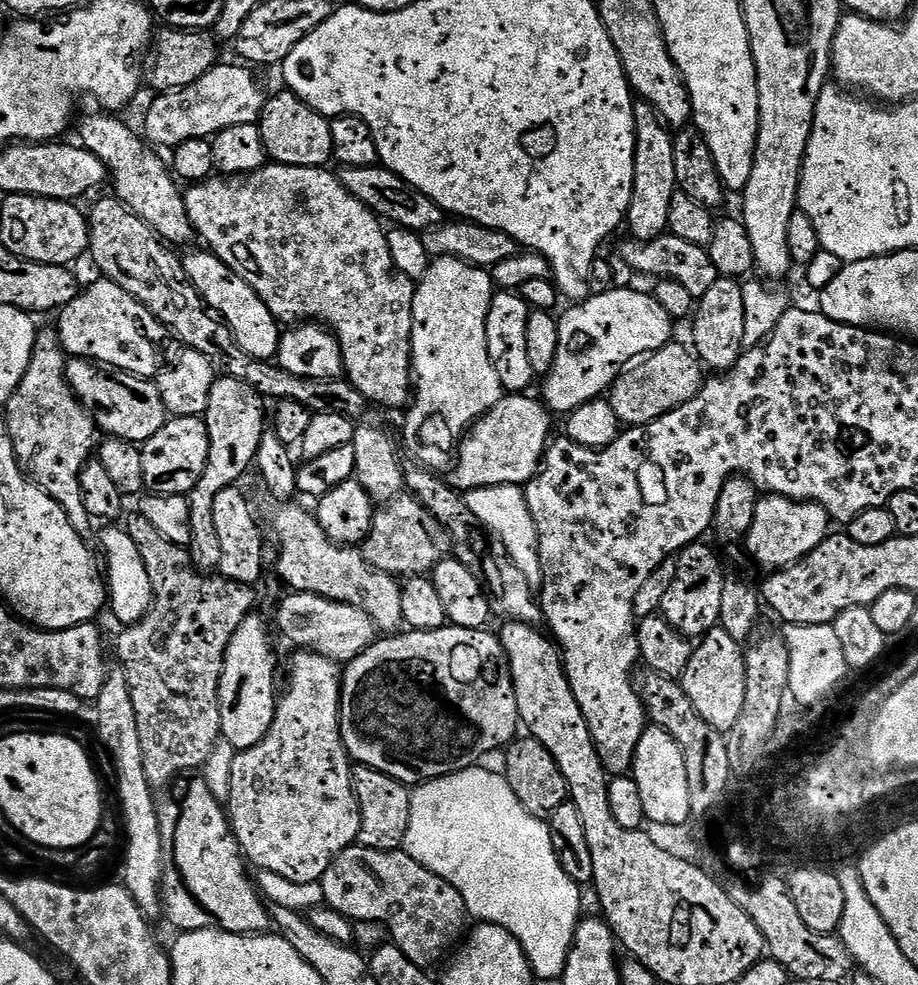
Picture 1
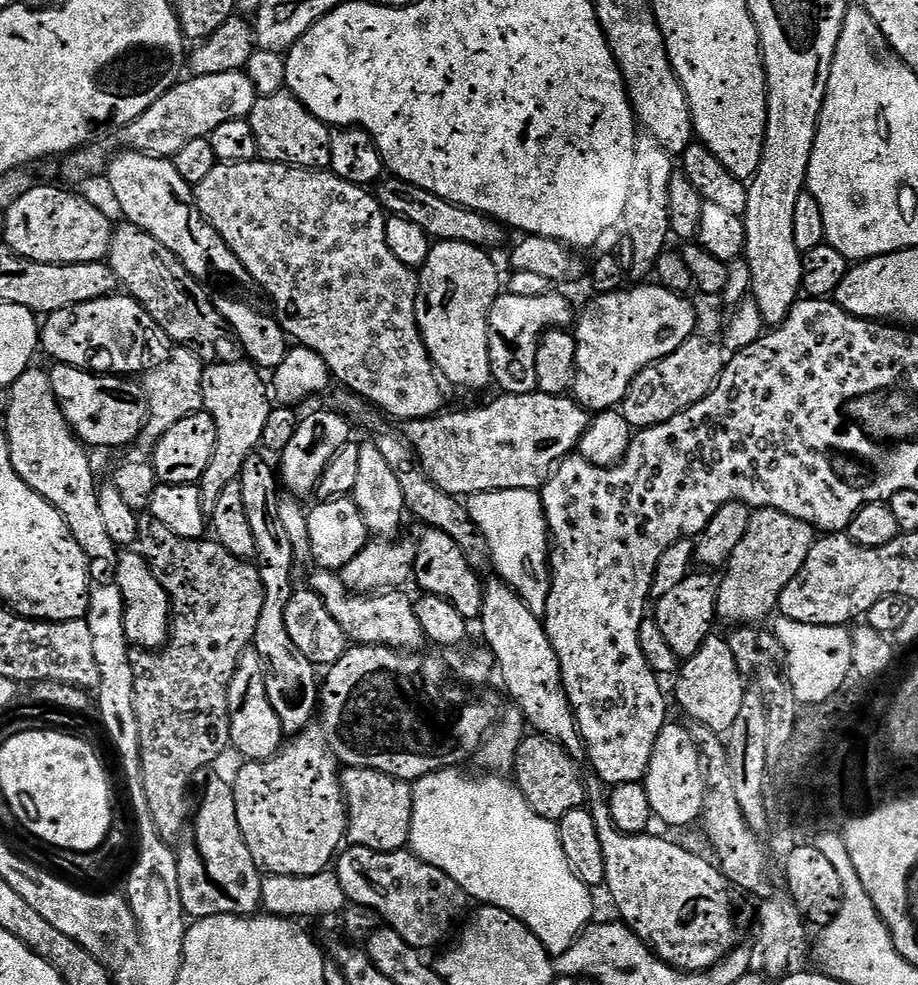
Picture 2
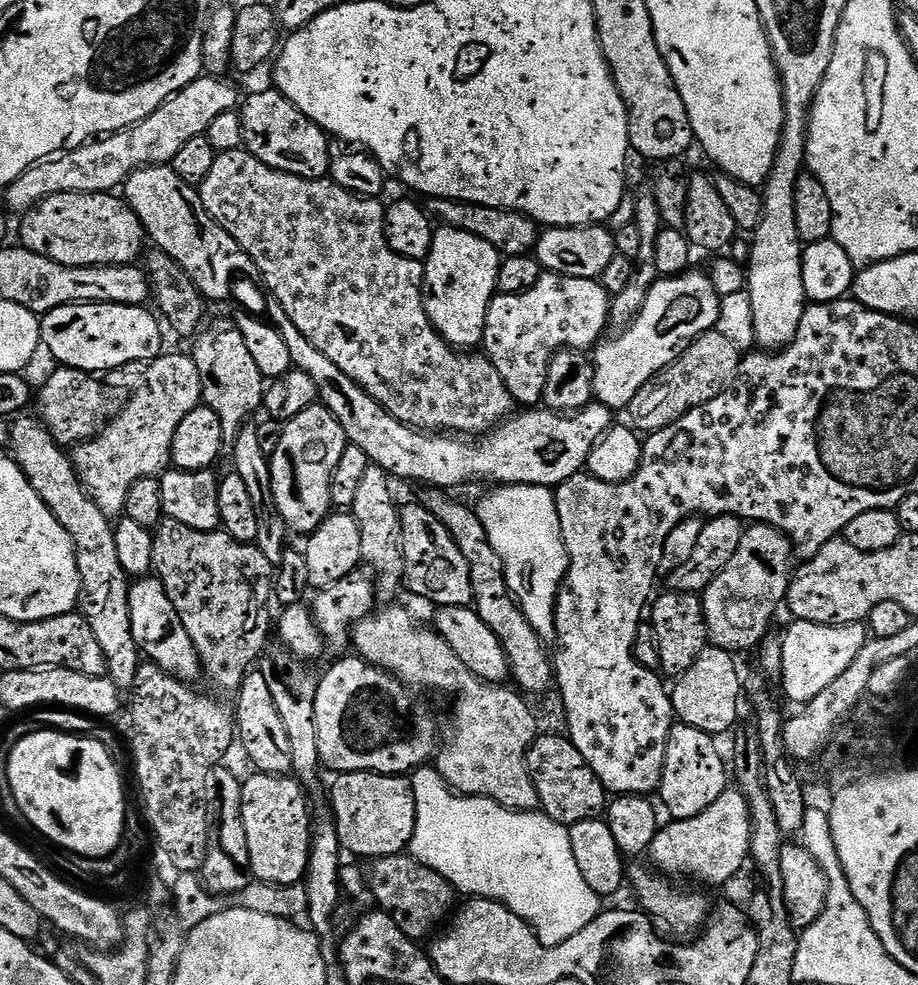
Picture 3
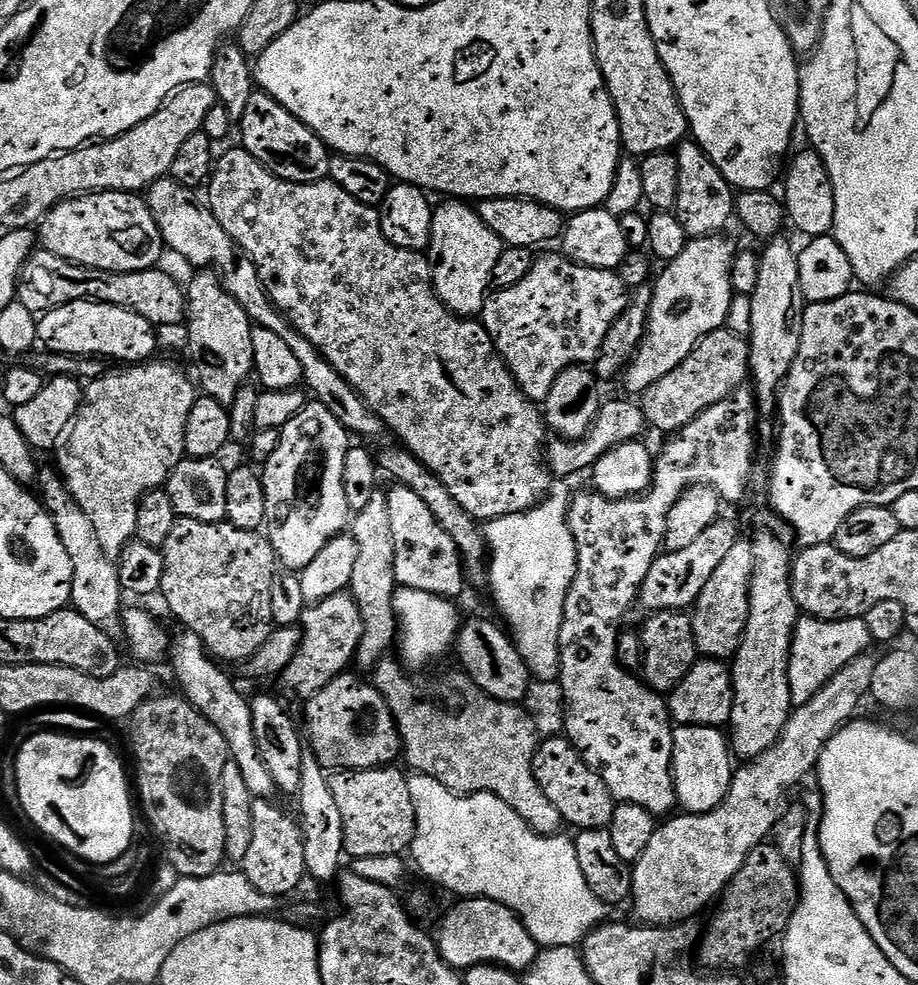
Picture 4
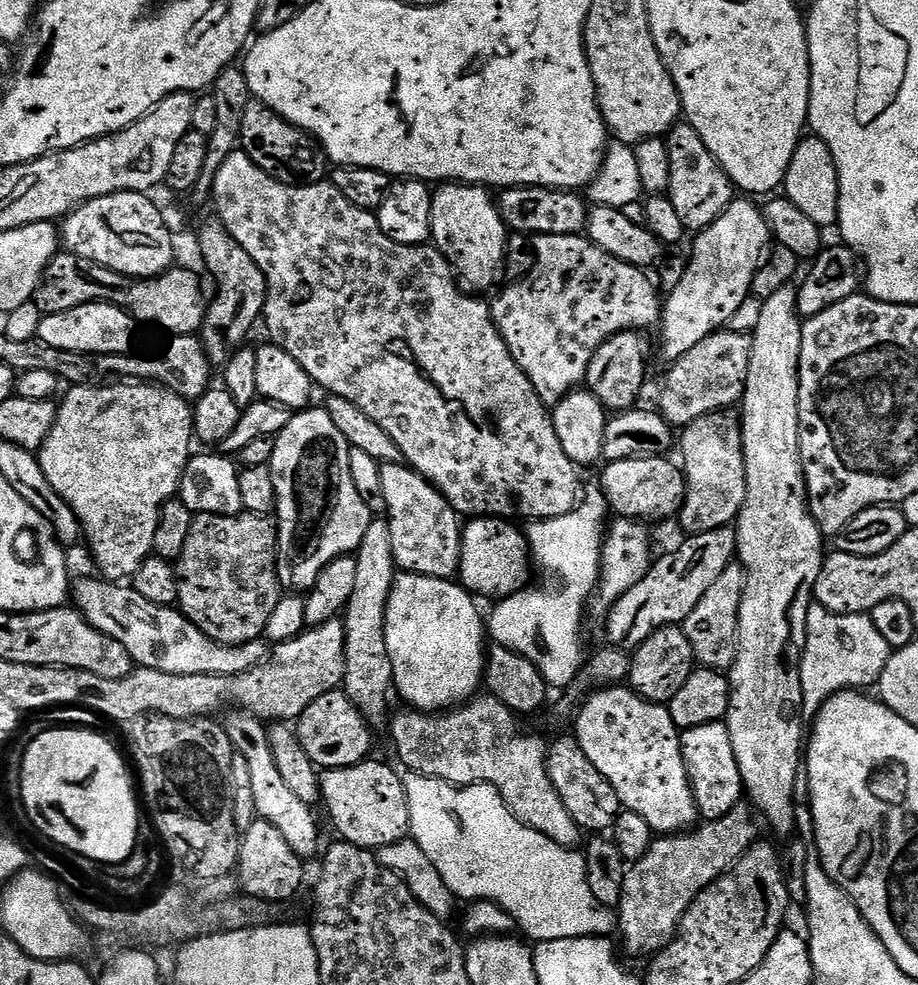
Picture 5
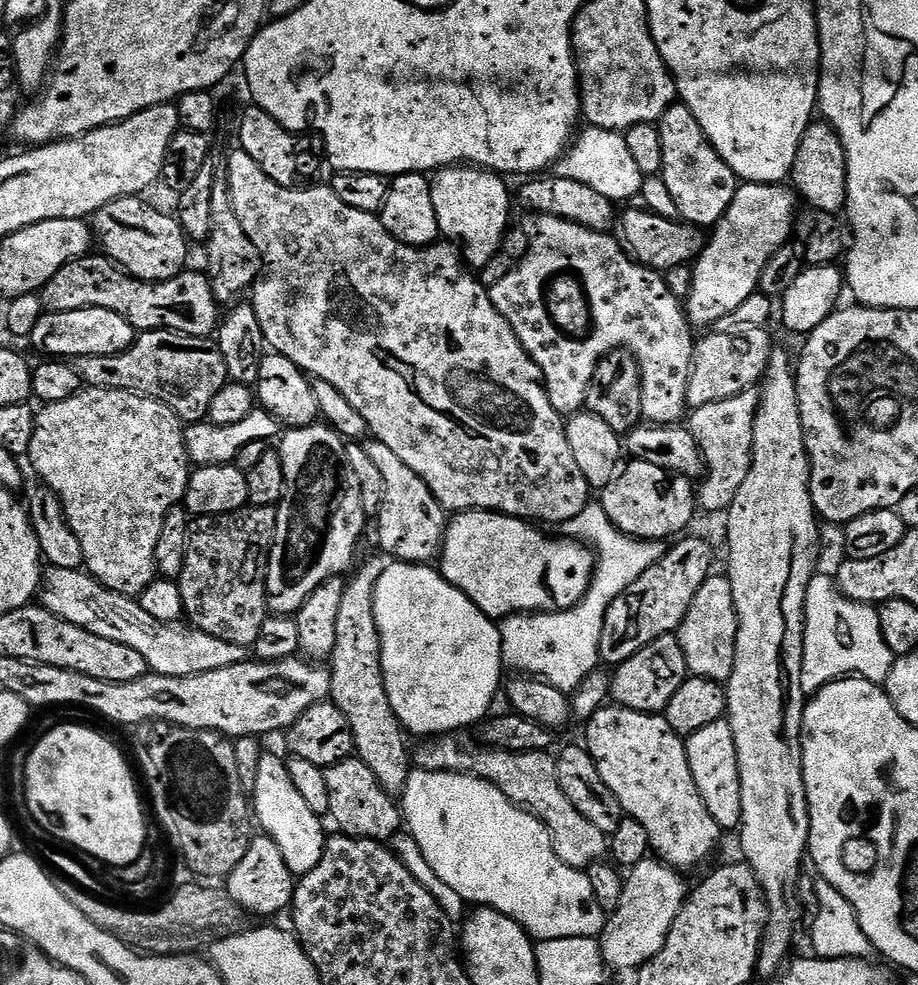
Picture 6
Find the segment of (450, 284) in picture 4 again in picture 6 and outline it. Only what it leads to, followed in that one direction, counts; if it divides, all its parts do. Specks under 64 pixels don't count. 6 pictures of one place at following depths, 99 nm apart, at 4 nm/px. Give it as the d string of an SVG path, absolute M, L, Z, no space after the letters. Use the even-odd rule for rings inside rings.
M453 166L439 169L431 177L434 214L438 214L441 237L455 244L460 259L469 269L479 270L498 254L509 231L508 211L514 208L514 200L508 197L505 177L487 168Z

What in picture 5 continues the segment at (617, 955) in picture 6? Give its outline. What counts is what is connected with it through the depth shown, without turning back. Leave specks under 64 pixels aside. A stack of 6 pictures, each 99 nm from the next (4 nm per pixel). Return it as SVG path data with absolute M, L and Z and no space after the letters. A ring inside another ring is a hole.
M741 802L720 820L709 820L687 832L653 839L650 850L646 850L644 857L635 861L624 874L618 936L624 939L624 948L630 955L651 957L672 941L676 927L698 894L757 843L755 819L753 809Z

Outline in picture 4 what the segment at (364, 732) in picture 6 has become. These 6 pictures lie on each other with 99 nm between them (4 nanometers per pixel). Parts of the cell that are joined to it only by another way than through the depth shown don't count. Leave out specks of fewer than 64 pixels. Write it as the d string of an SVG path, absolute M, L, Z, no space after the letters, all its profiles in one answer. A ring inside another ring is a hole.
M378 494L374 502L366 506L366 510L355 513L350 524L350 535L358 542L358 562L354 565L354 578L350 589L352 596L362 610L364 633L362 642L356 651L355 667L375 669L381 660L389 655L388 647L398 640L398 621L396 619L396 594L398 585L394 574L396 547L394 546L394 530L390 522L388 501Z

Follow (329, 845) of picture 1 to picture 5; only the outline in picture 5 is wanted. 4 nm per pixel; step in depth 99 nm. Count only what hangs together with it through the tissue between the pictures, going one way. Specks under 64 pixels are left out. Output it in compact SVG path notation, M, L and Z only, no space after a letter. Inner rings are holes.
M257 819L250 830L242 833L240 842L240 862L236 866L235 875L243 895L268 900L271 904L292 902L297 899L296 891L304 884L305 861L301 860L282 833L270 822Z

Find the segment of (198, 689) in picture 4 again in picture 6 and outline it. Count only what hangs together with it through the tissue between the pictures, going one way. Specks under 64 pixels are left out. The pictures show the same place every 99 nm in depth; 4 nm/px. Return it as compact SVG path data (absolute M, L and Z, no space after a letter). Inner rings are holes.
M261 755L258 774L254 778L254 790L250 794L250 807L259 831L278 842L278 850L282 850L282 859L286 861L286 866L290 866L293 876L299 878L310 874L310 870L322 862L324 847L328 845L328 836L324 832L325 821L314 814L314 810L310 810L310 806L302 799L302 794L298 794L285 757Z

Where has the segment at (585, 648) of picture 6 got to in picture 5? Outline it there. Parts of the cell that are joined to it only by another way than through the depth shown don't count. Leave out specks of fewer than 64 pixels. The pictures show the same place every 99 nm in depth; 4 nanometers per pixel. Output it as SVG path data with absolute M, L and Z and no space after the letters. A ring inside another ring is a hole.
M592 482L592 485L583 489L578 503L572 511L562 514L558 518L549 520L537 520L529 523L526 528L526 539L530 549L530 556L544 568L549 568L552 572L561 572L564 581L560 588L553 592L528 592L521 590L512 596L503 597L500 604L489 615L486 620L486 628L497 645L502 648L514 650L522 658L529 660L540 673L544 675L544 681L553 689L564 690L579 674L582 665L586 660L584 648L580 645L580 623L586 616L586 605L589 603L592 593L595 591L596 584L600 581L600 550L602 547L602 533L606 528L604 515L609 515L610 509L604 489L599 483Z

